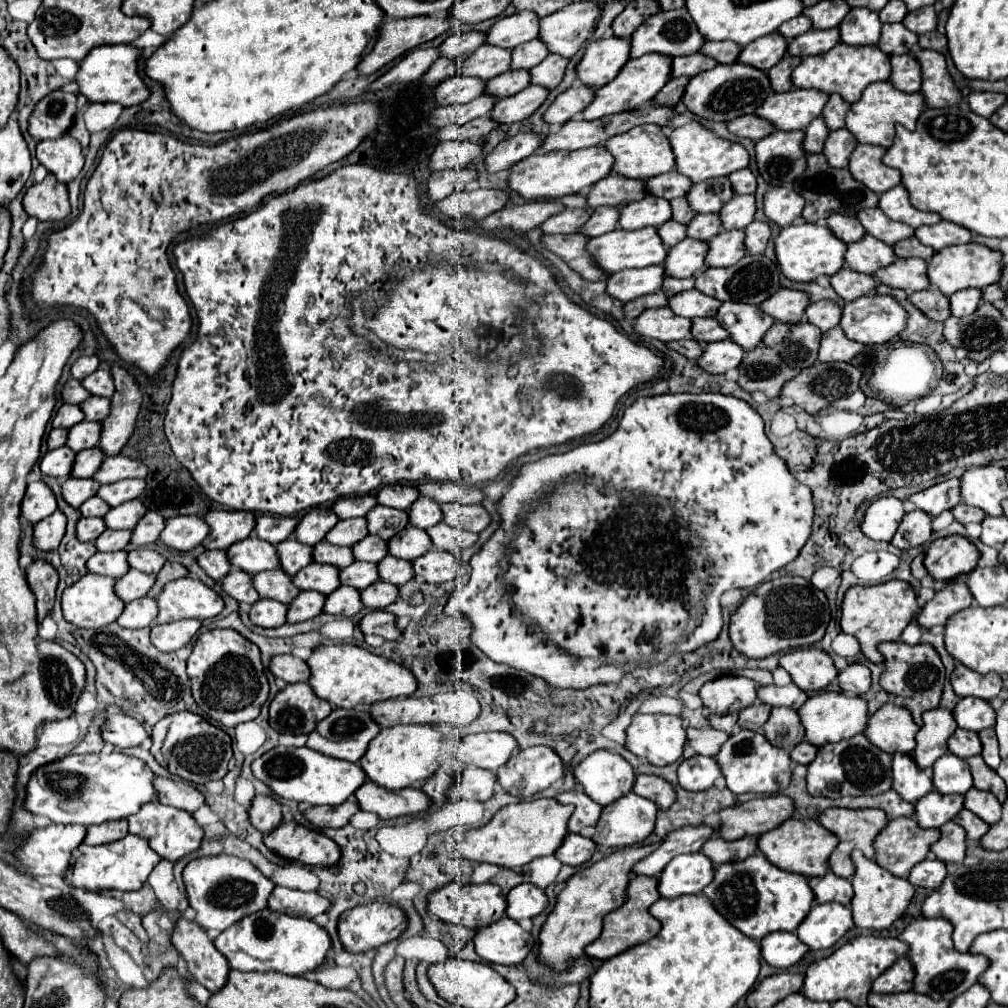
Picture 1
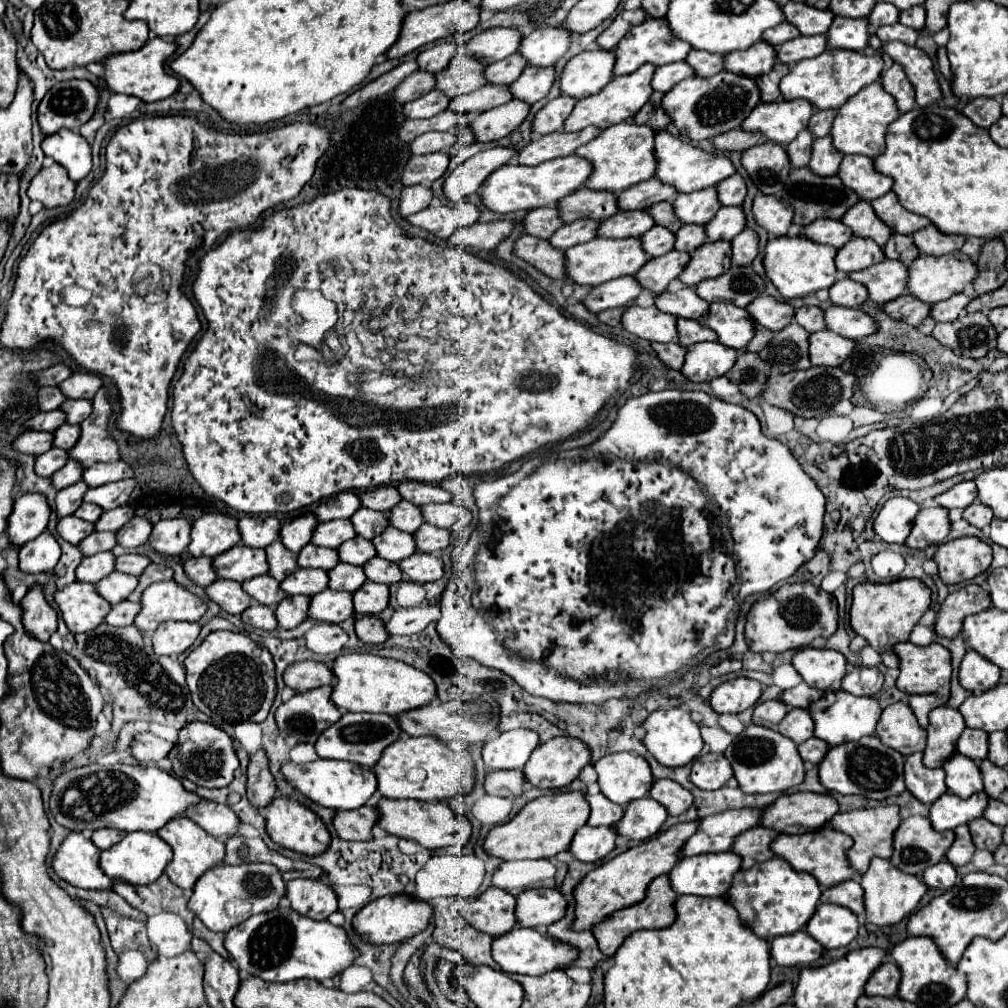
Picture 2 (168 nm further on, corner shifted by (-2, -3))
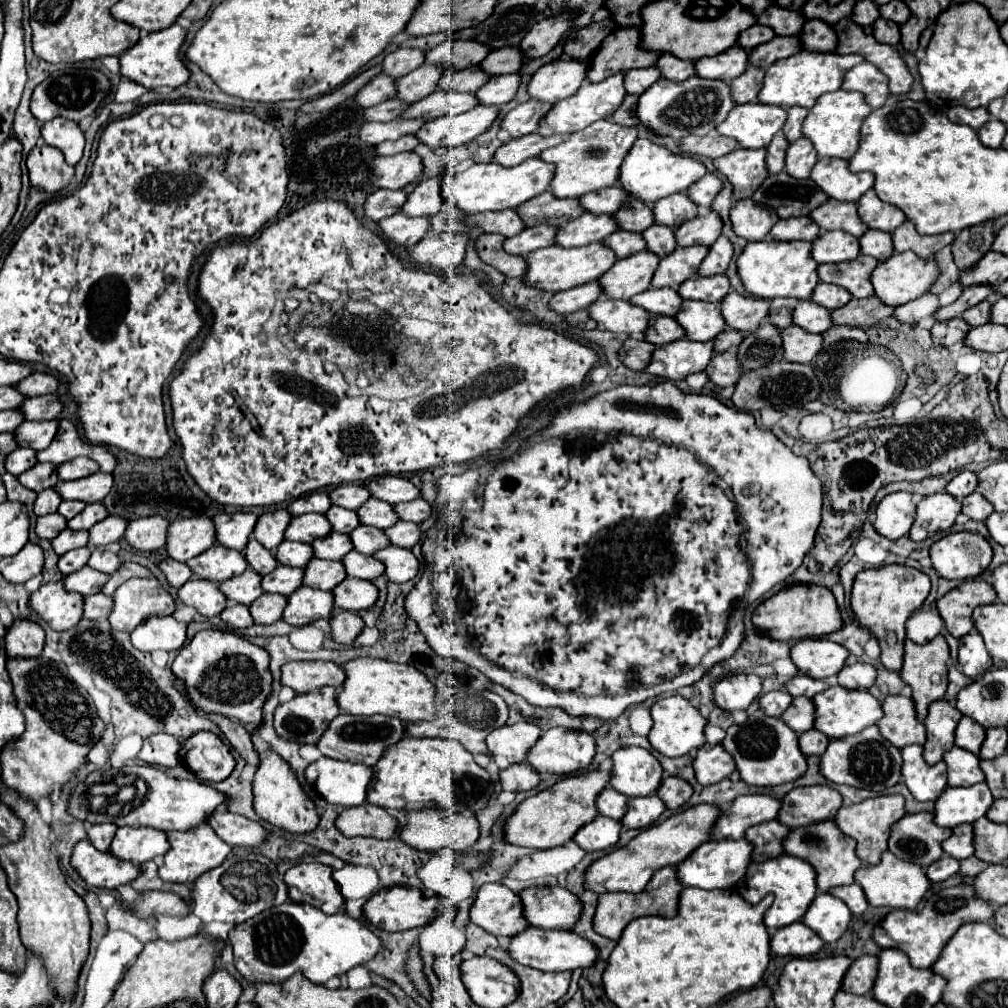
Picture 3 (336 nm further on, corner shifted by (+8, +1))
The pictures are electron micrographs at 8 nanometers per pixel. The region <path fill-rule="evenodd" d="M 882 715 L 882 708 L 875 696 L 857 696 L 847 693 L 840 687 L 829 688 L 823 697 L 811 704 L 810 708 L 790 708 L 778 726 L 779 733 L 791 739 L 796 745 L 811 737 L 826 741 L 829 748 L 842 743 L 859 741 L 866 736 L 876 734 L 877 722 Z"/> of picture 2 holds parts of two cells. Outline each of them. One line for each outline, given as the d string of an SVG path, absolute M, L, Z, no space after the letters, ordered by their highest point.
M837 686L829 688L827 692L824 692L823 697L815 701L815 704L811 704L809 712L815 723L814 736L826 741L831 748L876 734L876 726L881 718L882 708L875 696L852 695Z
M790 708L785 718L780 721L778 731L796 745L814 737L815 723L809 708Z

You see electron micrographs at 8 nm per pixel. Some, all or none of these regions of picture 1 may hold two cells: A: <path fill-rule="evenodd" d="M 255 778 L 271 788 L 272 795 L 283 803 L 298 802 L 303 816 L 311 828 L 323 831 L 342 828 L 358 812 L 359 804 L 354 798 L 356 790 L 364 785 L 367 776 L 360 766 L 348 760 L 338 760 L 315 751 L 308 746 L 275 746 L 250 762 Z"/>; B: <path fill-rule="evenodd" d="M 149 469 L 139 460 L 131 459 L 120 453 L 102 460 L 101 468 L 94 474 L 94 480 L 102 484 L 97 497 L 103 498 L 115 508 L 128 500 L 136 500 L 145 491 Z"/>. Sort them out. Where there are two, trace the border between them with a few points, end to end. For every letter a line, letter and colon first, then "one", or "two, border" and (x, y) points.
A: two, border (352, 796), (338, 805), (302, 806)
B: two, border (143, 479), (124, 478), (102, 485)

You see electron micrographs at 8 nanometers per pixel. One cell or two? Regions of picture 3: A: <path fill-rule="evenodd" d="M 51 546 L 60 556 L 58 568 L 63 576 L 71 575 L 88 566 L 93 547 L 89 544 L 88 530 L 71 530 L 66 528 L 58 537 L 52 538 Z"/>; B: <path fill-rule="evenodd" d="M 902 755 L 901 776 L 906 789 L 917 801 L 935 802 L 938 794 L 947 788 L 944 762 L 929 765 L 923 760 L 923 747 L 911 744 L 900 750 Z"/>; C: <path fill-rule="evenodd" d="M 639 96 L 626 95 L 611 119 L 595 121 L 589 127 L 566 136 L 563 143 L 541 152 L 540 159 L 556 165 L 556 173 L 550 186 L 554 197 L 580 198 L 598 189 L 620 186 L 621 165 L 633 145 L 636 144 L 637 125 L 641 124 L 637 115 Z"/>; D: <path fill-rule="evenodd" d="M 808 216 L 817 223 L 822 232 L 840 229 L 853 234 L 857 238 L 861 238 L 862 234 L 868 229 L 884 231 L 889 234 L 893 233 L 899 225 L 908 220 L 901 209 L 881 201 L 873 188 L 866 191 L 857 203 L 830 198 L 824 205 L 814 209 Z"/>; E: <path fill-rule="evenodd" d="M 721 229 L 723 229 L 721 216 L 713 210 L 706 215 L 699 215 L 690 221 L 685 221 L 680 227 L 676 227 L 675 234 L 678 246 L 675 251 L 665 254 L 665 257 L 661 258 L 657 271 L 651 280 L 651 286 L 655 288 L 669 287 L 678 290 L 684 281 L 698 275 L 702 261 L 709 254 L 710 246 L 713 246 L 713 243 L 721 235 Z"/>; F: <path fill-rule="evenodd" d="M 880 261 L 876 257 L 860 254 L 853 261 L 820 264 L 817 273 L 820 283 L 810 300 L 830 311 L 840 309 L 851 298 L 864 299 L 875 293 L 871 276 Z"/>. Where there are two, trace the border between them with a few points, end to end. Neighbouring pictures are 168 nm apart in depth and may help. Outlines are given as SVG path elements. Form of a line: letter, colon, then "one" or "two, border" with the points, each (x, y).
A: two, border (87, 546), (72, 548), (60, 556)
B: one
C: two, border (611, 119), (623, 125), (636, 126)
D: two, border (857, 203), (856, 210), (858, 216), (869, 228)
E: two, border (678, 246), (705, 244), (709, 247)
F: two, border (820, 282), (839, 284), (852, 297)

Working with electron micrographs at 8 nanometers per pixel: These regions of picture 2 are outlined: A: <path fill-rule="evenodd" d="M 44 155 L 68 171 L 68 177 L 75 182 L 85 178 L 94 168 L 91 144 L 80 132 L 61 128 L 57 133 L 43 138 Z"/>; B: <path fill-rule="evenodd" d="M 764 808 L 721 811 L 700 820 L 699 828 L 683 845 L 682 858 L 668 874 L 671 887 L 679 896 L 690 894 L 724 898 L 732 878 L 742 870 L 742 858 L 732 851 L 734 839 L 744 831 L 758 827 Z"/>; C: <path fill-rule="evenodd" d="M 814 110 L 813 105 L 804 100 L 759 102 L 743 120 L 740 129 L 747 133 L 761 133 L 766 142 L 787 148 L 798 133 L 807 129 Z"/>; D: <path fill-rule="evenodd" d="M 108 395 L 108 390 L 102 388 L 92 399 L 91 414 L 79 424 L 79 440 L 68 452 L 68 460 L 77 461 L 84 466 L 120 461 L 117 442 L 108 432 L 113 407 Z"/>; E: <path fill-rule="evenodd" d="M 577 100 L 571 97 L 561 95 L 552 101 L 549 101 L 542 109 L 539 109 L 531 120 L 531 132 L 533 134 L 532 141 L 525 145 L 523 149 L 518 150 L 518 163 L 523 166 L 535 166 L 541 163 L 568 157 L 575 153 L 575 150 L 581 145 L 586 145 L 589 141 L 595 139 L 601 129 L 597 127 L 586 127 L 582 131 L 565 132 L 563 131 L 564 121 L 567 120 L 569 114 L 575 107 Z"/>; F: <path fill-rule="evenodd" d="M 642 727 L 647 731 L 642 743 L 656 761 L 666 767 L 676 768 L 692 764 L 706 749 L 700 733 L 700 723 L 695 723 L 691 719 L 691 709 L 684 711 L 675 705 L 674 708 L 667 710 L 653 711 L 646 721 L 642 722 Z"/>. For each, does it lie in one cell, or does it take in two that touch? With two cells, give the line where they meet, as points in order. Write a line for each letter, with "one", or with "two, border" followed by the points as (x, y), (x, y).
A: one
B: two, border (731, 850), (692, 854), (682, 857)
C: one
D: one
E: two, border (562, 130), (547, 134), (533, 136)
F: one

